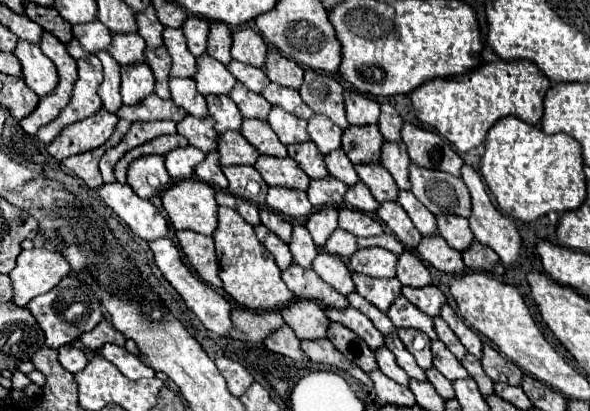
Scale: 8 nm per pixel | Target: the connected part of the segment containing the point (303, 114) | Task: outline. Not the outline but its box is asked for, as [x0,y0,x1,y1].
[263,83,311,119]

